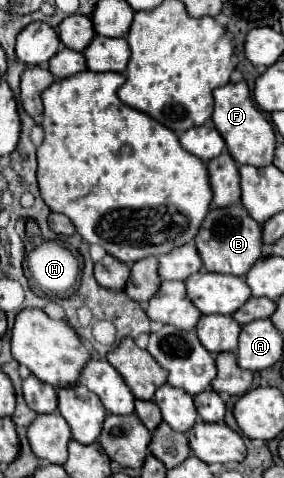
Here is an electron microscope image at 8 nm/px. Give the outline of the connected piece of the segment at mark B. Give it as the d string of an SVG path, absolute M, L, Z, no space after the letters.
M231 204L225 208L211 208L205 216L199 234L195 236L197 250L203 258L203 264L209 272L221 272L221 274L233 274L233 276L245 276L249 268L263 258L263 236L261 236L261 224L255 222L245 206Z

